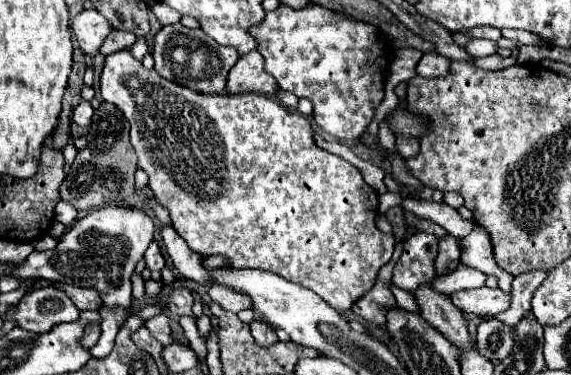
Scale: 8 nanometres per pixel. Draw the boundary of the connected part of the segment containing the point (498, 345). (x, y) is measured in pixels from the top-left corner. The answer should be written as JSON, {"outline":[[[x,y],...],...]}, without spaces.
{"outline":[[[485,319],[477,327],[475,341],[485,357],[505,359],[515,345],[515,327],[497,319]]]}

